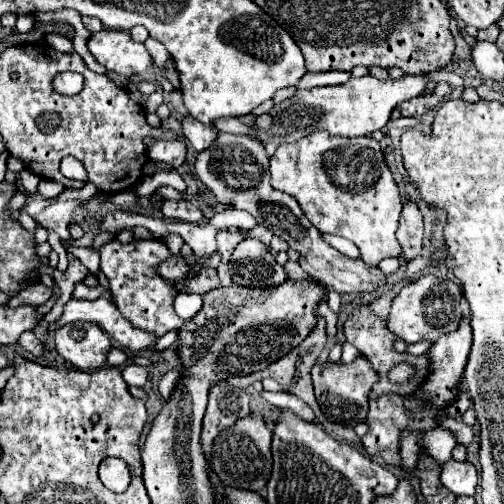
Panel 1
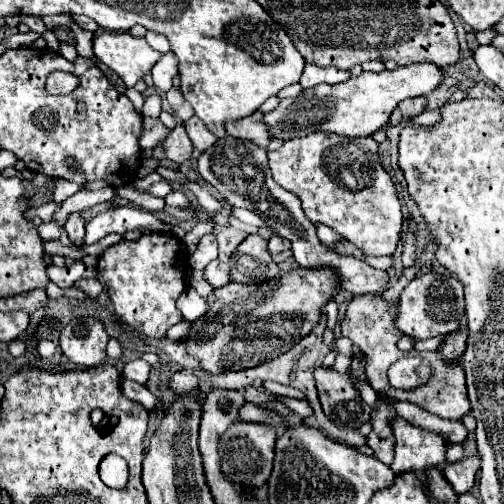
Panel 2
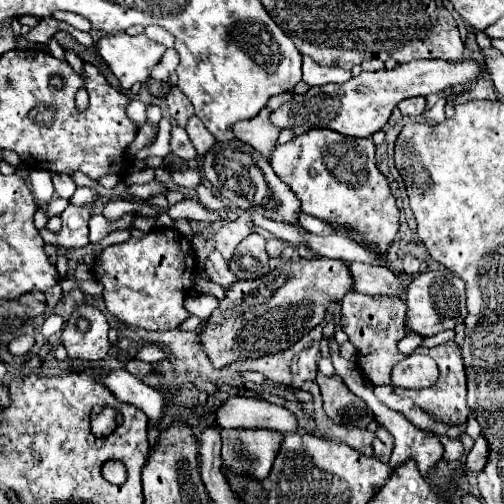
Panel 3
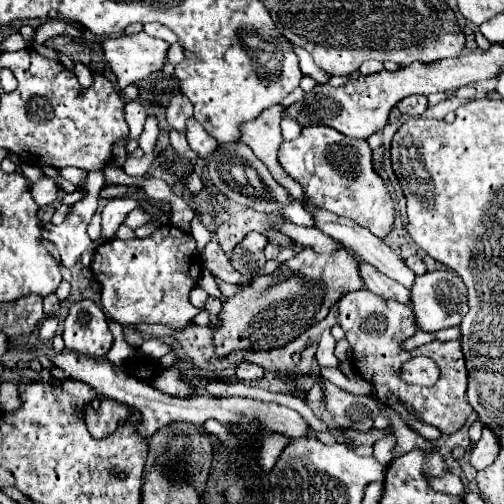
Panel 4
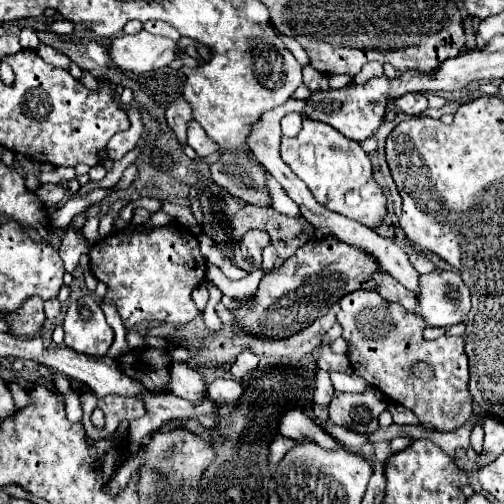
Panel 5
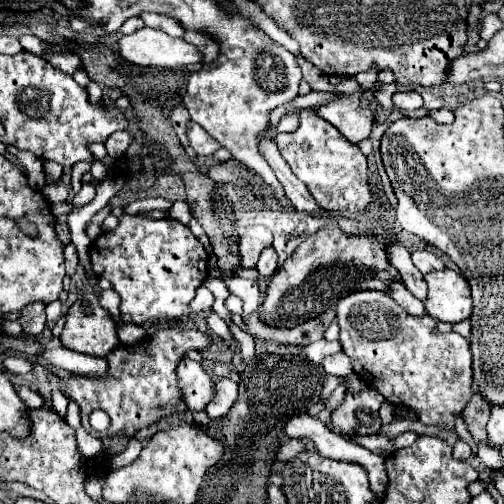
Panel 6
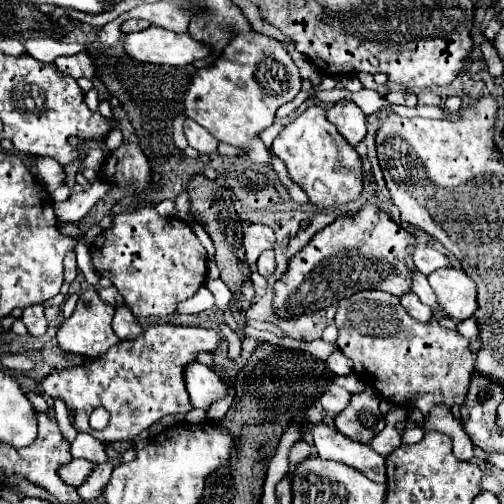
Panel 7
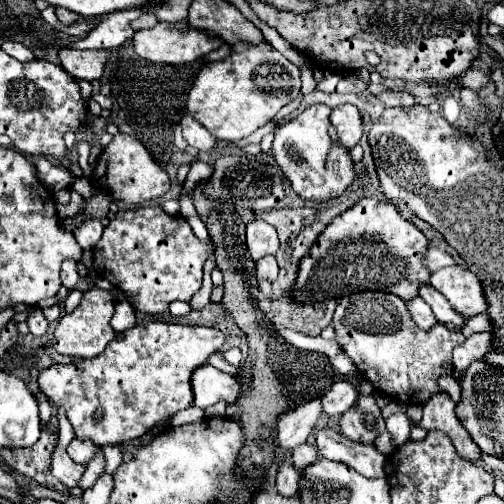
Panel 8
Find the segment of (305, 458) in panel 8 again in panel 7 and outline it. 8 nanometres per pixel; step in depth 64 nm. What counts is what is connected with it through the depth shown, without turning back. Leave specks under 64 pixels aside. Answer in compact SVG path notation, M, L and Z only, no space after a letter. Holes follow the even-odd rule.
M298 440L298 442L290 448L290 456L288 456L290 466L296 466L298 462L302 462L302 460L308 458L308 456L310 456L310 446L308 446L304 440Z

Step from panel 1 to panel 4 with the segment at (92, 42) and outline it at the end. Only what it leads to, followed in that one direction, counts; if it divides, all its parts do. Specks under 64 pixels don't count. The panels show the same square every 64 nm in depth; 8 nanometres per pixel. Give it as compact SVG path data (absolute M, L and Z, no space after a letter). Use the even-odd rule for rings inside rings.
M146 32L134 36L114 36L102 42L104 58L108 60L112 72L118 78L120 90L132 82L144 80L152 72L158 72L164 64L168 44L164 40L152 38Z

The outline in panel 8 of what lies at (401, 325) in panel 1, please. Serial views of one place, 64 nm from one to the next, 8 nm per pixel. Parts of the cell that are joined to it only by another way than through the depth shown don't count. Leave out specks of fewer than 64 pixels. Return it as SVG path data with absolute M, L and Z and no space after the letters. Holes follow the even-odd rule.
M448 266L430 274L430 284L460 312L470 318L486 310L484 292L478 278L464 266Z

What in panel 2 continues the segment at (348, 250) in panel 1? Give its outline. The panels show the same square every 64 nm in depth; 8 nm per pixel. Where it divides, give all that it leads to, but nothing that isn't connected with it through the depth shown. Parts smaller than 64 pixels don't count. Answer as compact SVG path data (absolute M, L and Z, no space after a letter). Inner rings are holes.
M316 226L316 232L318 232L320 242L326 244L326 246L330 246L330 244L338 244L338 242L344 240L344 238L340 238L334 230L330 230L330 228L326 228L326 226Z

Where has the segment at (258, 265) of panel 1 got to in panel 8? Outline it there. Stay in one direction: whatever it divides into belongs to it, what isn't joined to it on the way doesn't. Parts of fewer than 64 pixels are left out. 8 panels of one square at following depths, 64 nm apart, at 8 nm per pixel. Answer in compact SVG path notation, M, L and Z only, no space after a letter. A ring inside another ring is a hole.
M260 220L246 224L246 246L252 260L260 260L266 254L276 254L278 236L274 226Z

